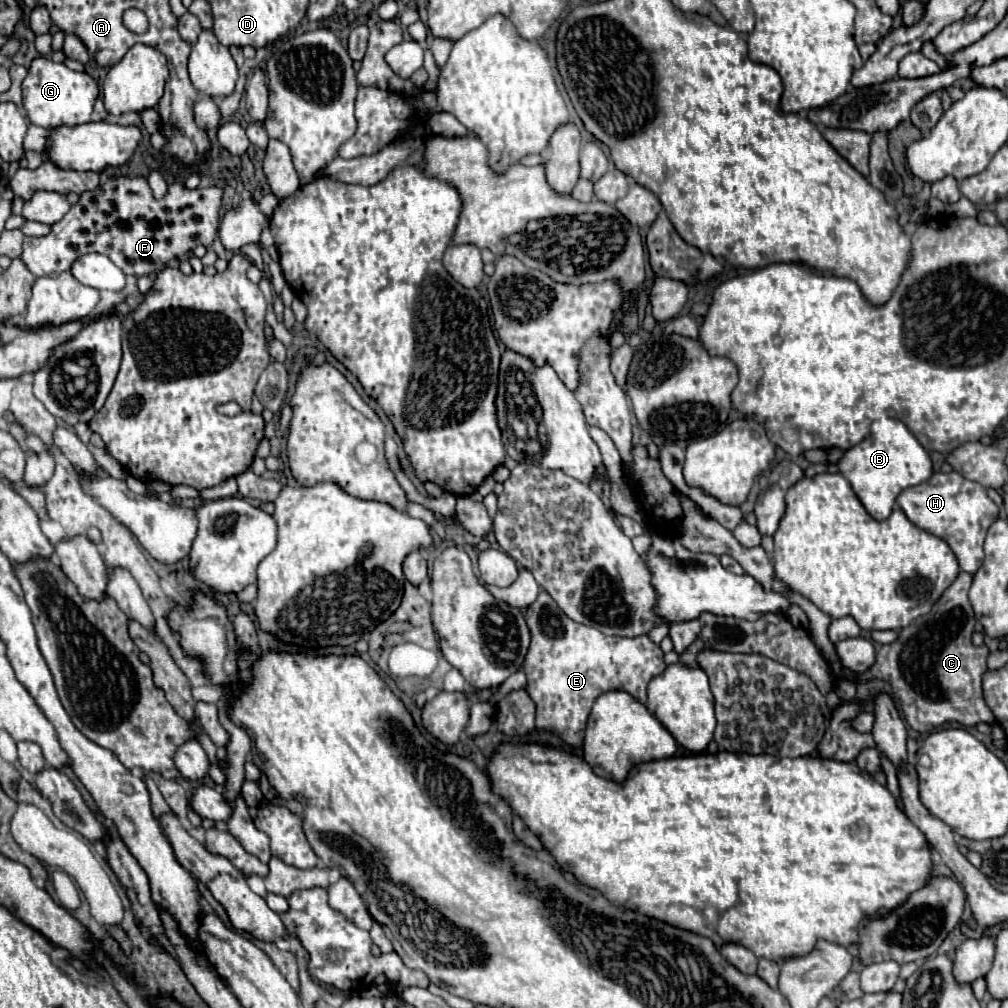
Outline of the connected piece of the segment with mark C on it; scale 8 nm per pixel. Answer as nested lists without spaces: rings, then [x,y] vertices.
[[[960,572],[930,614],[920,616],[910,626],[902,628],[896,642],[880,648],[874,668],[860,676],[860,680],[880,678],[890,682],[906,722],[916,732],[932,732],[946,722],[958,722],[962,726],[976,726],[978,722],[994,724],[994,716],[984,704],[980,686],[982,674],[988,668],[986,658],[990,650],[986,644],[972,644],[976,620],[972,620],[974,612],[968,602],[970,584],[972,576]]]

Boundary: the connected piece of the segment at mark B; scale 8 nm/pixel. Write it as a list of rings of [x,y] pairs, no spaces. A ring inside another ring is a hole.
[[[890,418],[876,420],[872,424],[872,434],[854,448],[846,450],[838,460],[838,468],[842,476],[848,478],[852,490],[874,520],[886,520],[890,516],[896,498],[904,488],[926,482],[932,476],[932,460],[928,452],[900,420]]]

